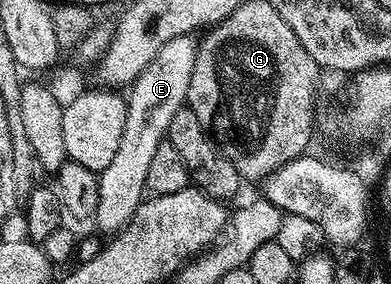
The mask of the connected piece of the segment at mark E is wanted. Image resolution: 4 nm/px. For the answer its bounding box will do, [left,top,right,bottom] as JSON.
[92,34,197,237]

